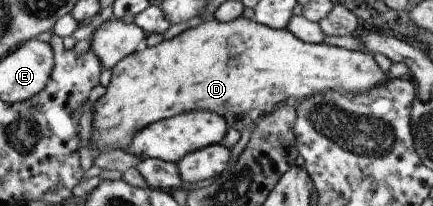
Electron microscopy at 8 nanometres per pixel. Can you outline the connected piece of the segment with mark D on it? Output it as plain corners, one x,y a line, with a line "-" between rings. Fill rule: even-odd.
243,16
236,17
236,19
232,19
232,21
228,22
220,22
215,19
208,22
200,22
196,27
186,29
179,35
176,35
176,37
168,39
168,41
164,39
154,47
146,47
142,49
142,51
136,51
136,53
126,55
126,57
124,57
111,71
112,76
110,77
110,82
106,85
104,95
102,95
102,99
96,103
96,109
93,111
93,134
90,143
92,143
92,154
94,157
100,155
100,153
104,153
104,151
128,147
128,143
132,141
132,137
134,137
136,131
140,131
140,129
147,127
150,123
156,123
156,121
161,121
185,112
205,110
212,111
216,114
226,113
227,111
234,114
246,114
254,107
259,110
261,114
264,114
274,111
280,103
293,103
295,101
300,101
300,99
308,99
308,97
312,97
312,95
322,95
322,93
326,93
326,91
344,91
344,93
350,93
350,95
360,95
362,91
368,91
370,87
376,87
376,85
388,81
388,75
380,70
378,65
374,62
373,55
369,53
364,54
360,51
348,51
340,47
326,45
323,42
305,43
297,39
285,28
273,29
266,25
245,19

